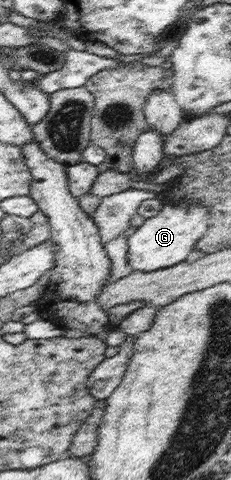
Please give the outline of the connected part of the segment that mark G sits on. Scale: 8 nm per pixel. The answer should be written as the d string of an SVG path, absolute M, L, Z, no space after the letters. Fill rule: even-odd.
M166 202L159 214L144 221L128 239L128 261L130 268L143 272L169 268L186 260L197 241L207 232L210 214L204 204L176 206Z

